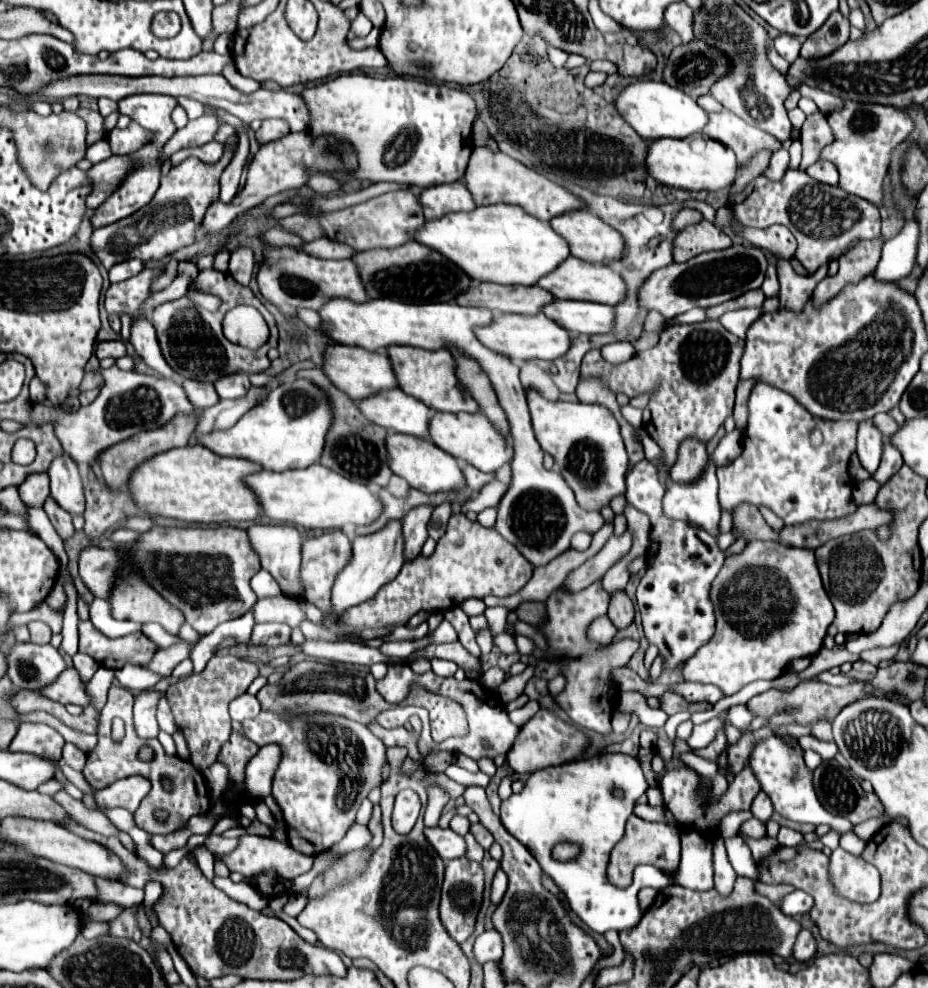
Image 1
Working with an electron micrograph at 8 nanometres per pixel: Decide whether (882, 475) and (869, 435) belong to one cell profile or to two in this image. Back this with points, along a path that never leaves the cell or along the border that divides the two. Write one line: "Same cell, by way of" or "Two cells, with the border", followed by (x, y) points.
Two cells, with the border (874, 475), (875, 472), (877, 472), (877, 470), (879, 469), (882, 460), (884, 437)

